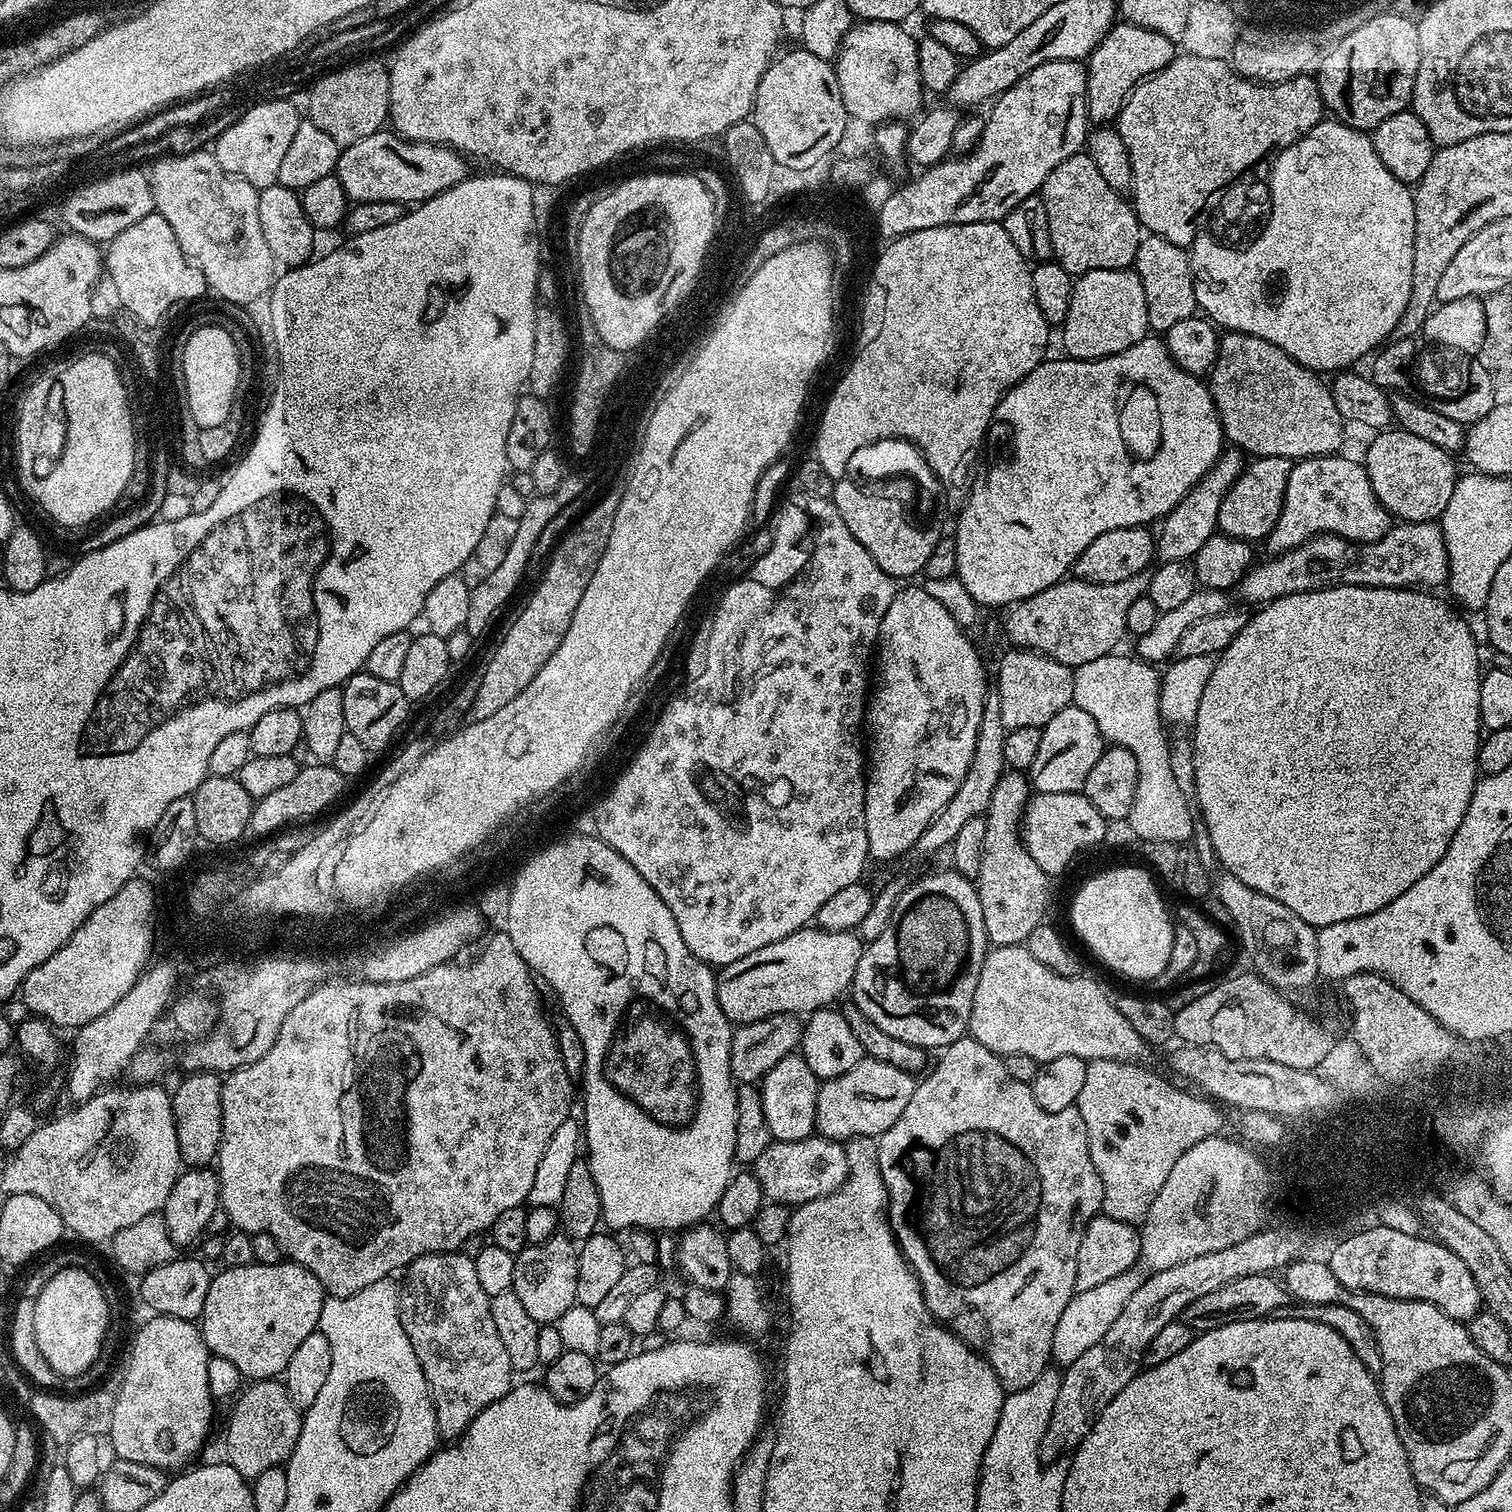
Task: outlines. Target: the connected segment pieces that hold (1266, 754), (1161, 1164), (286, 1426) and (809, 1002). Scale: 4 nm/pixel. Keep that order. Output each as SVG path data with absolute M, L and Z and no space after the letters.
M1336 587L1340 588L1290 594L1263 605L1213 663L1196 722L1190 728L1196 779L1194 800L1200 803L1208 840L1217 858L1224 863L1229 877L1274 898L1274 902L1282 902L1286 910L1298 914L1302 922L1317 930L1382 910L1398 894L1410 890L1446 854L1476 788L1476 755L1482 739L1480 652L1467 622L1459 616L1461 613L1451 612L1438 597L1427 596L1427 591L1411 587Z
M1122 1060L1091 1061L1086 1070L1082 1094L1078 1094L1074 1105L1086 1122L1090 1158L1104 1187L1103 1215L1129 1222L1143 1221L1158 1190L1162 1190L1166 1178L1170 1178L1170 1170L1174 1170L1174 1144L1178 1144L1180 1124L1186 1124L1186 1116L1194 1116L1196 1104L1205 1099L1203 1095L1175 1088L1170 1081L1163 1080L1158 1073L1144 1066L1140 1062Z
M276 1378L257 1380L235 1397L232 1406L232 1417L224 1428L226 1463L246 1478L255 1478L262 1470L281 1467L298 1442L302 1419L295 1402L288 1396L288 1389Z
M819 926L799 928L785 940L726 965L725 980L717 983L716 997L726 1018L736 1026L784 1013L811 1014L818 1008L835 1005L835 1000L851 989L861 951L862 941L855 931L827 932Z

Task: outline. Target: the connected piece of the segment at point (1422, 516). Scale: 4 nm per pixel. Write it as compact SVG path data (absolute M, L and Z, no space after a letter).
M1384 430L1373 435L1376 437L1368 448L1366 467L1374 494L1378 494L1382 506L1401 521L1413 524L1423 520L1439 521L1458 479L1453 453L1434 446L1434 442L1426 442L1426 438L1418 438L1418 434L1392 431Z

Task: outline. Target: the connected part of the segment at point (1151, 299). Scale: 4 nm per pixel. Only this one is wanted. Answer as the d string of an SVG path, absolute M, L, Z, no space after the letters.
M1145 235L1138 246L1134 270L1146 290L1148 326L1153 333L1165 334L1182 319L1197 315L1194 278L1189 253L1183 247L1161 236Z

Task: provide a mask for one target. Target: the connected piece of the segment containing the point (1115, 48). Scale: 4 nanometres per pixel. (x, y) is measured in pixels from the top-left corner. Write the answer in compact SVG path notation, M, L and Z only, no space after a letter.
M1117 22L1112 29L1102 38L1100 45L1093 50L1086 60L1088 74L1088 118L1093 125L1108 126L1119 117L1122 106L1128 100L1129 94L1135 90L1141 80L1152 76L1155 72L1161 72L1169 62L1175 60L1178 55L1177 45L1169 36L1158 34L1149 28L1143 28L1137 24Z

